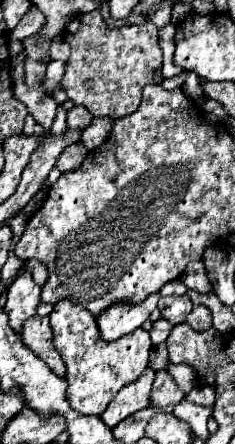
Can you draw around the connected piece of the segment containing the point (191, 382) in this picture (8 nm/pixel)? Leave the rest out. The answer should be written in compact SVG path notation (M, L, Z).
M168 363L166 365L168 371L172 371L172 379L176 379L176 385L182 389L182 391L192 391L194 385L196 385L196 369L192 365L172 365Z

